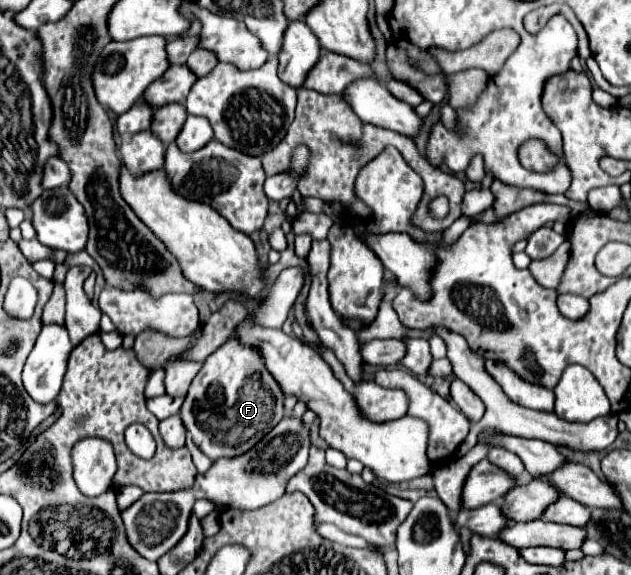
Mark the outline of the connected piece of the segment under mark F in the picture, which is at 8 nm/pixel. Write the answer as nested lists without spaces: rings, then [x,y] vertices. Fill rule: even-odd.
[[[231,336],[205,360],[203,368],[193,378],[179,416],[199,450],[211,460],[217,460],[219,456],[239,456],[239,452],[247,452],[255,446],[257,440],[283,418],[283,398],[285,396],[279,392],[275,380],[271,380],[271,374],[259,364],[259,356],[255,356],[251,348],[243,348],[243,344]]]

